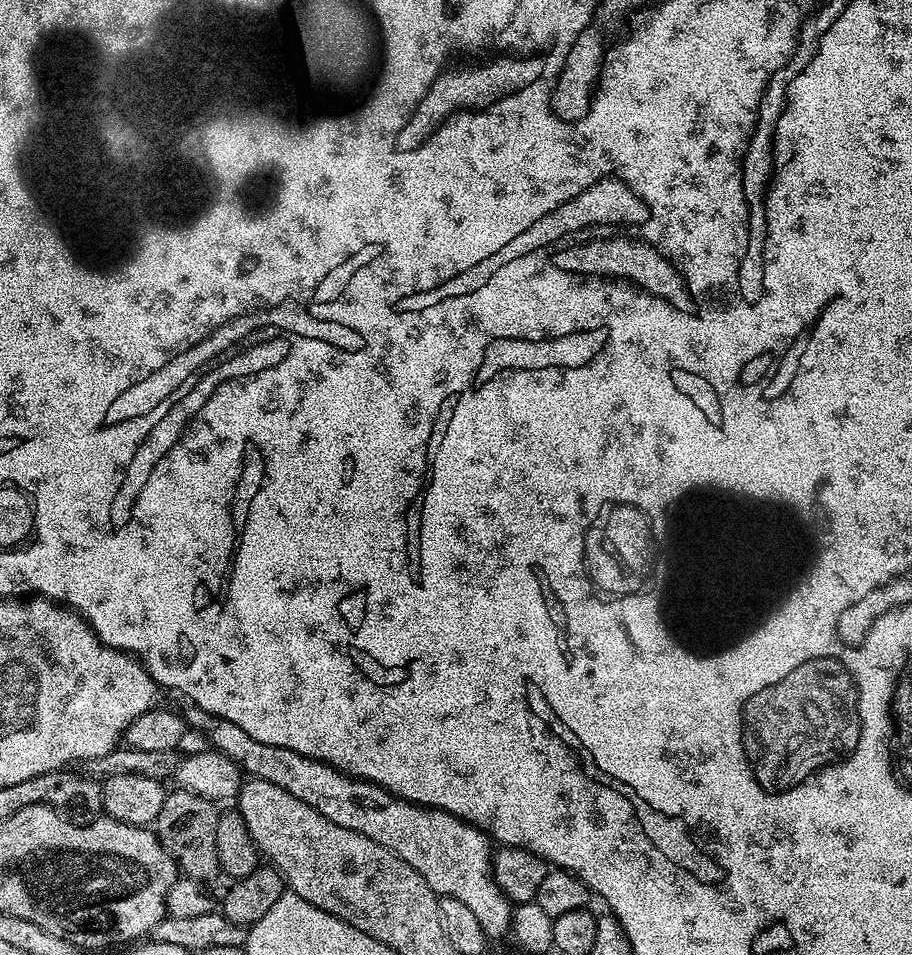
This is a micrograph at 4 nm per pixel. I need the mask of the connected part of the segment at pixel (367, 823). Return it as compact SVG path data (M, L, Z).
M195 706L189 709L186 712L187 727L204 732L205 738L212 743L209 745L230 757L249 777L282 786L286 794L294 794L294 798L306 802L306 806L318 810L318 814L330 818L330 822L366 834L366 838L386 846L402 858L402 862L414 866L414 870L418 870L436 891L437 897L449 896L462 902L478 918L488 938L509 935L513 905L492 876L494 844L487 832L449 812L401 800L385 788L347 776L321 760L311 760L294 750L258 742L258 738L250 738L250 734L234 722L212 716L206 710Z

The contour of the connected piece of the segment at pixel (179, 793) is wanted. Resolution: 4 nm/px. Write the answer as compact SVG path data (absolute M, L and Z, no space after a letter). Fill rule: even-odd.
M183 790L169 791L162 802L162 814L158 814L154 831L160 845L172 855L176 867L189 880L206 882L218 876L218 818L220 812L211 800L202 798L193 792Z

